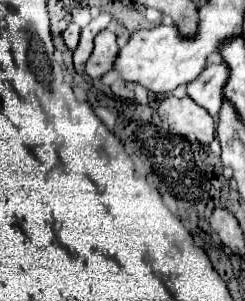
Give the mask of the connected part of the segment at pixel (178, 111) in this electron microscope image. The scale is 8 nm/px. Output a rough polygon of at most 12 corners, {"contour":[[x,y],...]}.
{"contour":[[165,96],[157,114],[170,133],[209,144],[215,120],[189,96]]}

